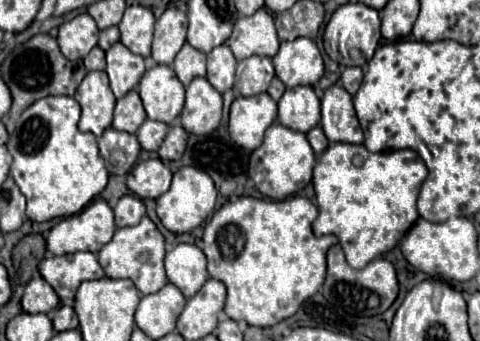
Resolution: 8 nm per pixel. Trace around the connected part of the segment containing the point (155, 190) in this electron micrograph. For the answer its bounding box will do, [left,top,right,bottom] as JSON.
[128,158,172,200]

